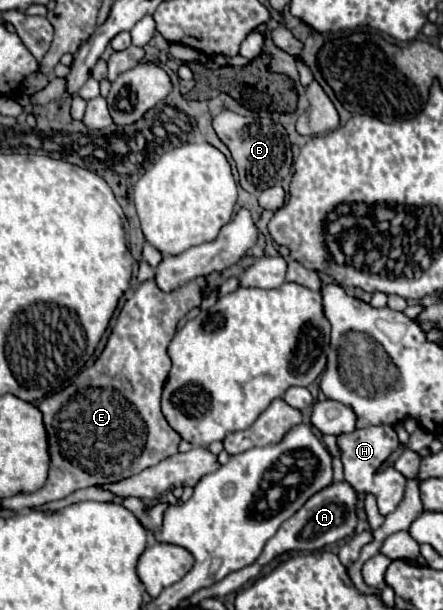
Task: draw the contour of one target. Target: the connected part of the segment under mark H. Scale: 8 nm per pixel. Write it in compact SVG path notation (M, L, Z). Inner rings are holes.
M368 426L362 430L354 430L350 434L338 434L336 444L340 448L346 482L350 482L354 486L354 490L358 490L362 494L374 494L378 500L380 514L388 516L388 508L398 508L404 498L406 478L398 470L380 472L380 466L386 462L386 458L390 458L392 452L398 450L398 446L400 446L396 430L390 426Z

